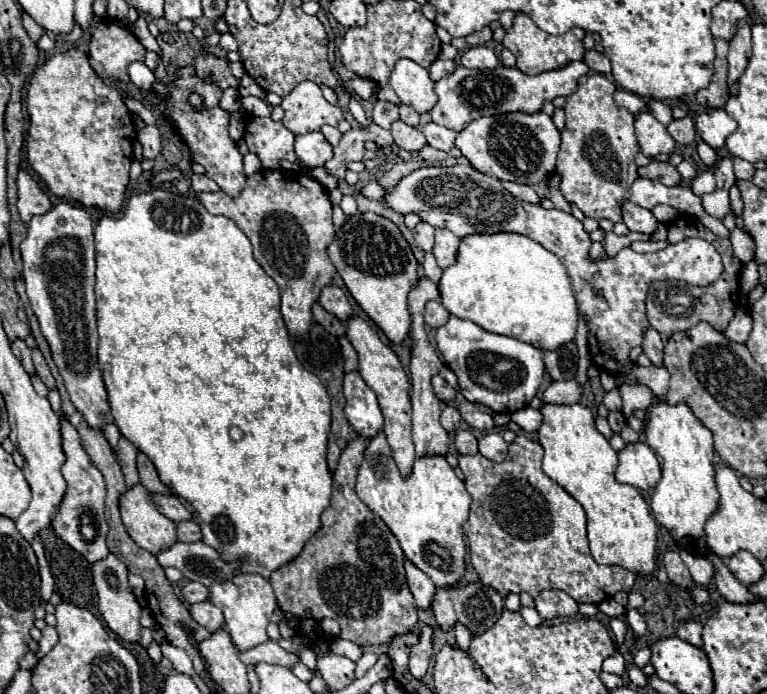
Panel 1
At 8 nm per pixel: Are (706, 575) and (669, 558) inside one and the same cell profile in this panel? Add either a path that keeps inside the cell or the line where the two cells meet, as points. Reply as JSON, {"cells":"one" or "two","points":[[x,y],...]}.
{"cells":"two","points":[[678,552],[684,565],[688,568],[695,585]]}

